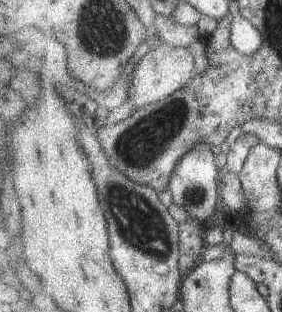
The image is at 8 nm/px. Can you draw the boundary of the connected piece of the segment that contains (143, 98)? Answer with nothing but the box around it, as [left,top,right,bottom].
[128,45,196,109]

